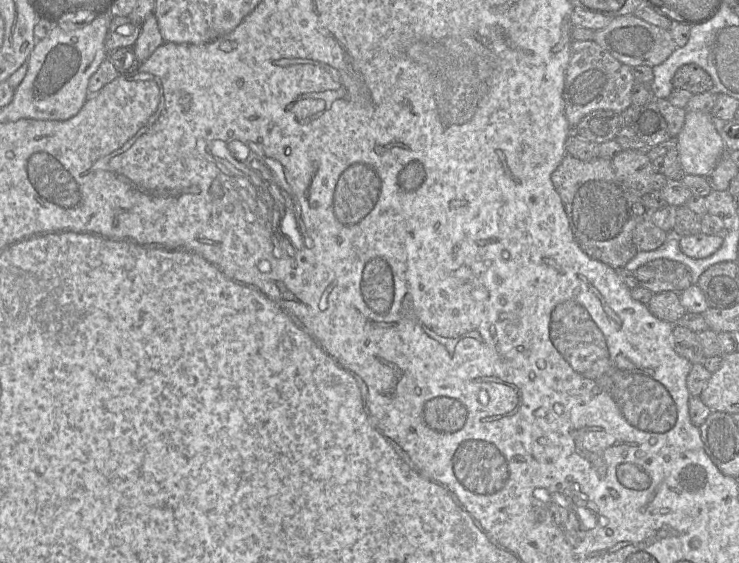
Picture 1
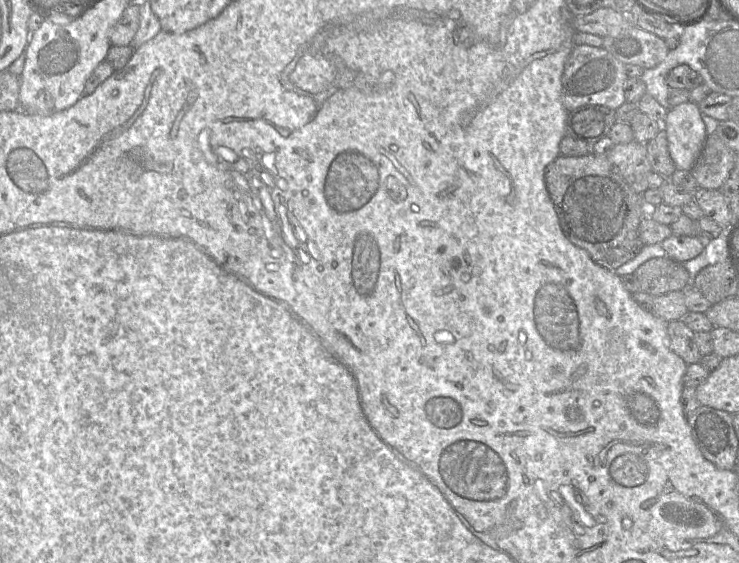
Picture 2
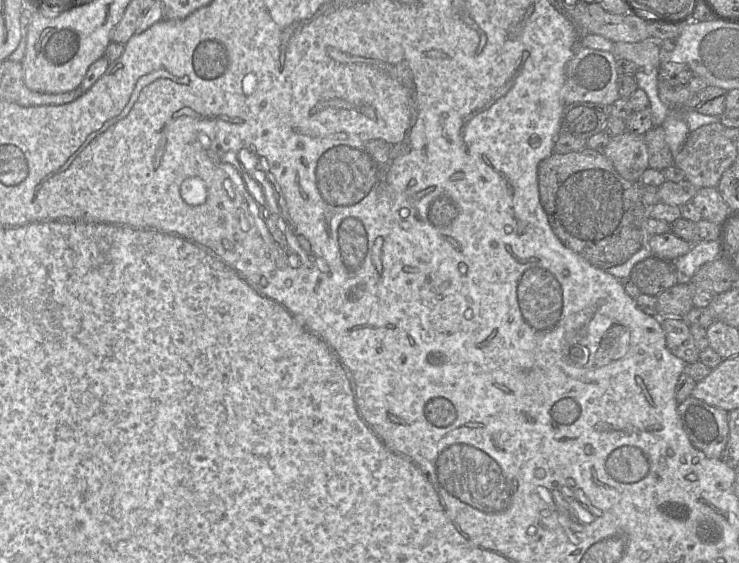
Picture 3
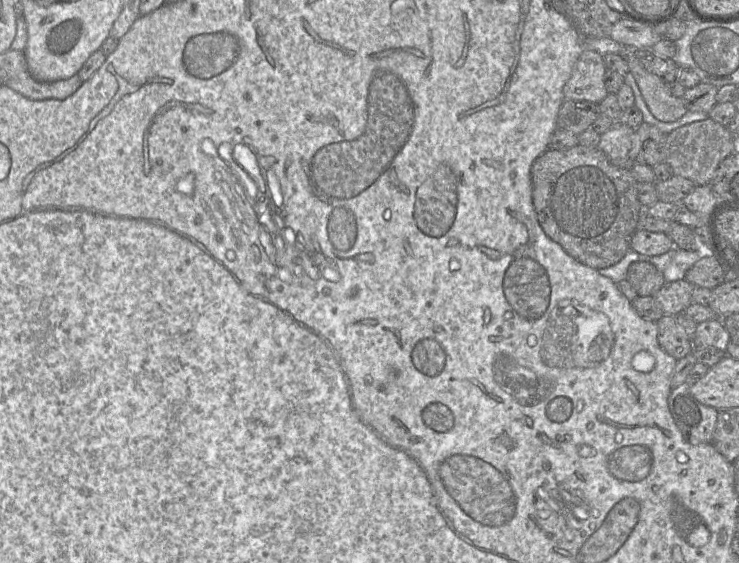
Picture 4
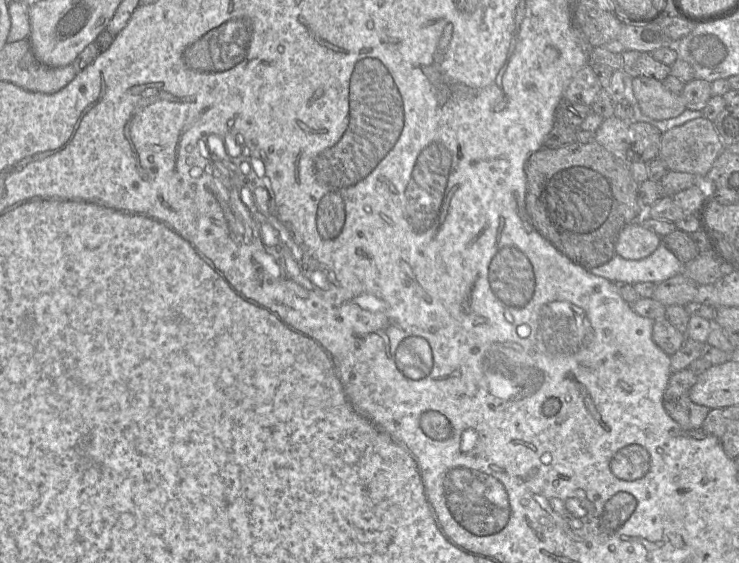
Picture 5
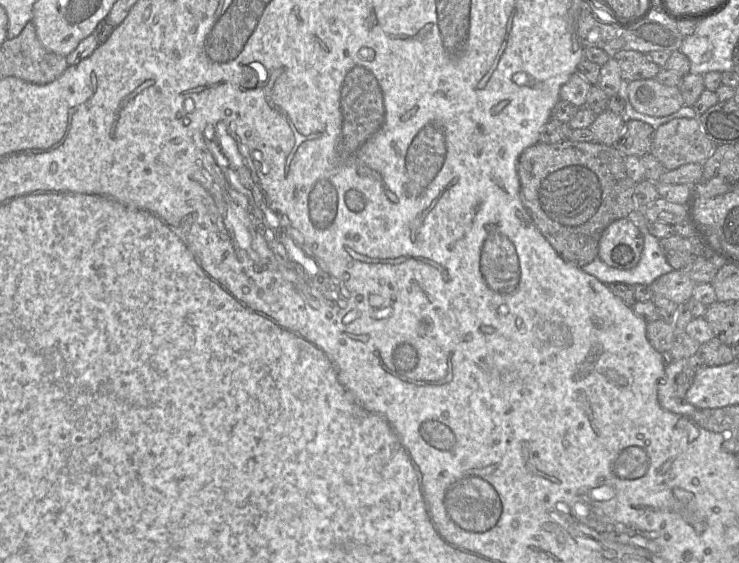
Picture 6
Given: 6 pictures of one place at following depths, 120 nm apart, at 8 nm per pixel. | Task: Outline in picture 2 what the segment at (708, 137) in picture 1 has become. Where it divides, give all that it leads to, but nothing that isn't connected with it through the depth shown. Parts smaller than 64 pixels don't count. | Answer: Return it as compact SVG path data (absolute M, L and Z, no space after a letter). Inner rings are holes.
M686 102L671 107L663 123L663 130L676 169L690 171L708 136L698 104Z

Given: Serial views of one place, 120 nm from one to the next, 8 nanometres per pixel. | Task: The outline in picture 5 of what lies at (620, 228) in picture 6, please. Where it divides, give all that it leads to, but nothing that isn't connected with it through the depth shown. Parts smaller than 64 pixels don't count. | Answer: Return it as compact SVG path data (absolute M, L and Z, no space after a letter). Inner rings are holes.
M630 223L618 235L616 255L626 260L640 260L652 254L662 242L660 236L641 223Z

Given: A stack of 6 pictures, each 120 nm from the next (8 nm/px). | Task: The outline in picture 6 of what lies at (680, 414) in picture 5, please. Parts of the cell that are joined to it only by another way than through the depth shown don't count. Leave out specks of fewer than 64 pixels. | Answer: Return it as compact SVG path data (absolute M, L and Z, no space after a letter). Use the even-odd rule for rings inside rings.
M667 360L664 378L658 386L658 401L665 410L690 417L697 408L685 400L685 395L693 383L696 371L687 360Z

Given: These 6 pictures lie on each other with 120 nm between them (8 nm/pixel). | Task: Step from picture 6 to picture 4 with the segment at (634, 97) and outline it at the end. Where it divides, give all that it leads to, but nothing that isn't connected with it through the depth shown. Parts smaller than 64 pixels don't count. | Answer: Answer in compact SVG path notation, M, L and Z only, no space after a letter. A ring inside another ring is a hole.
M624 49L624 55L628 62L629 73L637 83L649 111L661 122L679 120L687 112L683 99L672 95L670 83L646 71L633 51Z

